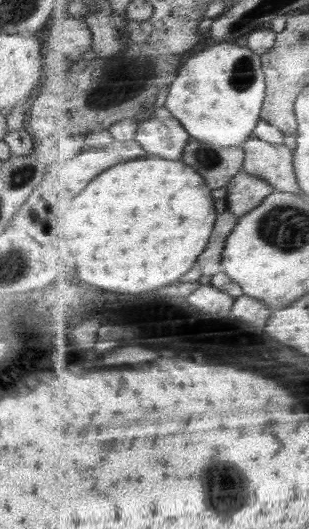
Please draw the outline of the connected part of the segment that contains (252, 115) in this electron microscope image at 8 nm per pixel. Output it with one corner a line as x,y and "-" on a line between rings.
216,43
195,56
180,69
180,75
168,85
170,88
167,108
171,113
183,121
187,131
197,139
211,145
233,147
247,143
256,132
262,120
264,103
268,96
268,80
264,70
264,60
260,53
247,46
236,43

